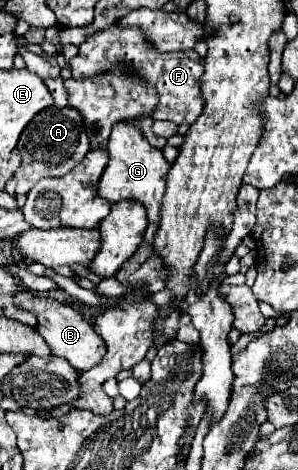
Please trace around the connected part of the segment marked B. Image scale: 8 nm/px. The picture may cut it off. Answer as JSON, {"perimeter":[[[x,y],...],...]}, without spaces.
{"perimeter":[[[19,294],[17,302],[19,302],[19,306],[23,310],[29,310],[29,312],[33,312],[37,316],[37,320],[39,320],[37,332],[49,344],[51,352],[55,356],[63,356],[65,360],[69,360],[69,364],[75,366],[77,370],[85,372],[87,368],[93,368],[95,364],[99,364],[101,358],[105,356],[105,342],[95,332],[95,328],[75,308],[65,306],[59,300],[49,298],[49,296],[41,296],[41,294],[37,294],[37,296]]]}

